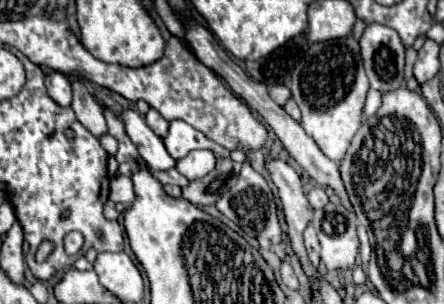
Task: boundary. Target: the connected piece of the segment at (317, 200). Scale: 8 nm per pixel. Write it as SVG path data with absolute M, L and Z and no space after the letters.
M320 186L312 188L312 190L308 192L308 202L310 202L314 208L324 208L324 206L328 204L328 196L326 196L324 188L320 188Z

